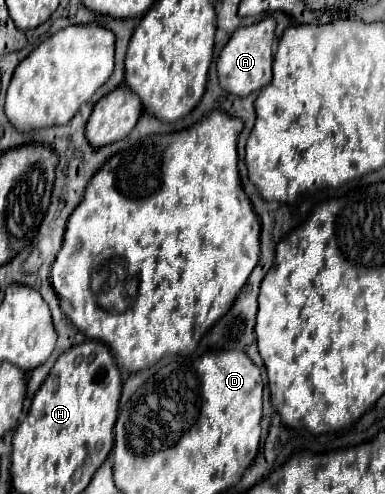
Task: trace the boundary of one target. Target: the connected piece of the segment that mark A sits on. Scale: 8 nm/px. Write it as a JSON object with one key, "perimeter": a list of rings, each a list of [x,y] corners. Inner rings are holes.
{"perimeter":[[[267,17],[259,23],[253,23],[249,27],[239,27],[237,33],[231,35],[229,43],[223,47],[219,61],[217,61],[217,73],[219,73],[219,85],[237,95],[237,97],[247,97],[253,91],[263,89],[271,81],[271,65],[273,65],[273,55],[275,55],[275,19]]]}

